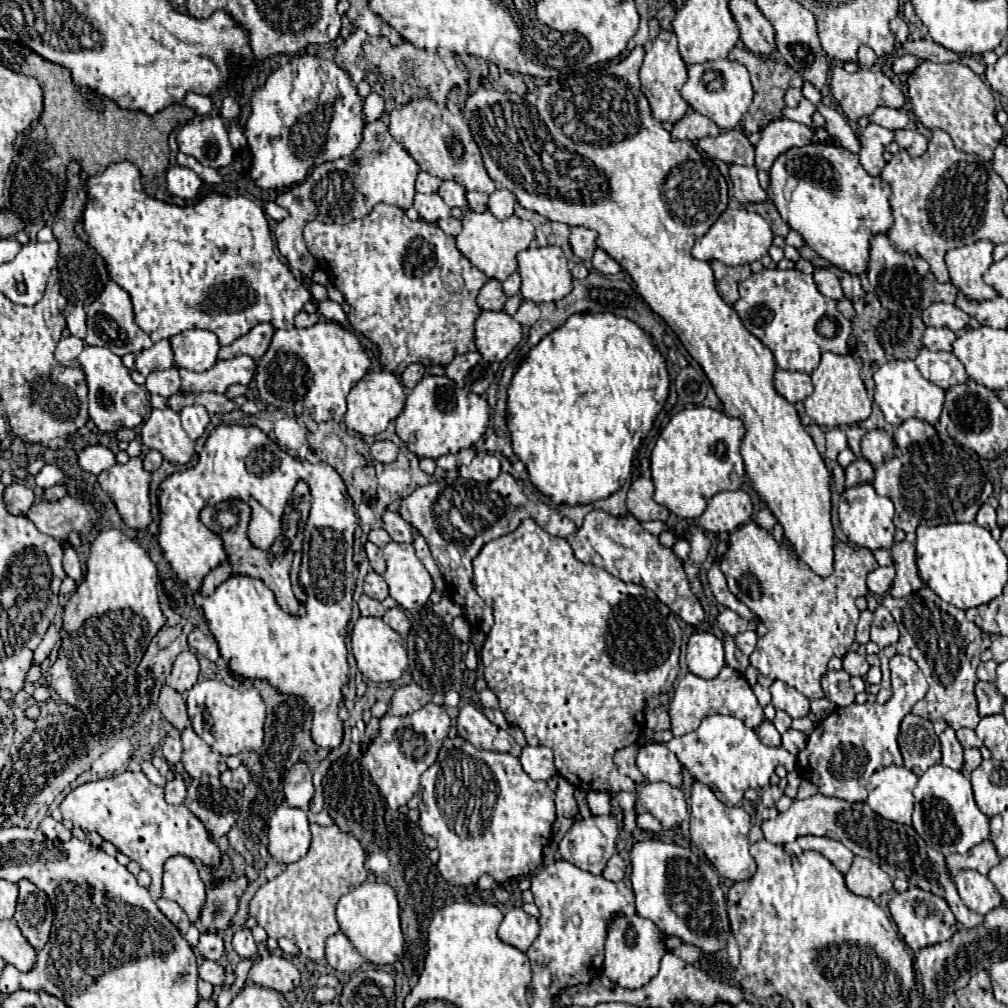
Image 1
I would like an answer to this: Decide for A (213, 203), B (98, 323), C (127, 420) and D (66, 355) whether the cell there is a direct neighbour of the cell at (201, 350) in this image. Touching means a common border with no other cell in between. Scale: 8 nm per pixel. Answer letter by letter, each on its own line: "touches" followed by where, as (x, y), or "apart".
A: touches (200, 328)
B: apart
C: apart
D: apart

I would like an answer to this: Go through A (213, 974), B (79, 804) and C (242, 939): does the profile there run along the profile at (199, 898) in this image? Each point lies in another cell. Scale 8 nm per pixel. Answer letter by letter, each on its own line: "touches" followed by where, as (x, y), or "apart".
A: apart
B: touches (165, 862)
C: apart

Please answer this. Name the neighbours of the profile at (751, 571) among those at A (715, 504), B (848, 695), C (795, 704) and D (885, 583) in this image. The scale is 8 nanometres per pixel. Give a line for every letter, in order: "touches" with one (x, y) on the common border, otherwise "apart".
A: touches (738, 527)
B: touches (821, 684)
C: touches (794, 688)
D: touches (866, 579)

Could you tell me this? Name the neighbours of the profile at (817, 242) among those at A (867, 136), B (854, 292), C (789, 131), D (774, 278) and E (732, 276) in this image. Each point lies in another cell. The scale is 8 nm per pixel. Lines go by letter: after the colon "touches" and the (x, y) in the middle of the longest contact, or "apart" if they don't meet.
A: touches (865, 169)
B: touches (849, 271)
C: touches (786, 151)
D: apart
E: apart

